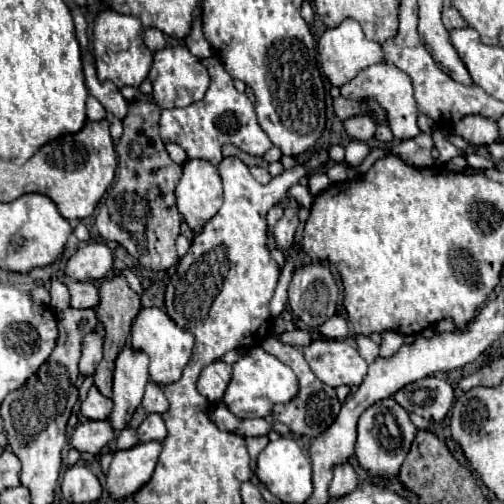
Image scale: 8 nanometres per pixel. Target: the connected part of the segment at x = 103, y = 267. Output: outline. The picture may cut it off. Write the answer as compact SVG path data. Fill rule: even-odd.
M102 243L80 247L66 263L66 275L74 281L102 279L112 271L112 253Z

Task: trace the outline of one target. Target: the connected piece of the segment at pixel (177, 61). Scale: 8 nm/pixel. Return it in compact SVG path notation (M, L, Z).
M176 45L176 47L166 47L154 53L154 65L150 69L148 79L154 85L154 101L162 109L174 109L174 107L188 107L194 101L200 101L208 87L210 87L210 75L208 69L200 63L196 55L190 55L186 45Z

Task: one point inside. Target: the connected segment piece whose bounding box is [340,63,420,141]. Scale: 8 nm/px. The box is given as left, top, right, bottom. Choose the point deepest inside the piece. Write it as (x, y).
(390, 88)

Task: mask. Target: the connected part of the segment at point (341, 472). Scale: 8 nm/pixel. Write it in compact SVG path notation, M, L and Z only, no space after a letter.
M344 463L344 465L336 465L334 467L334 479L330 483L330 497L332 499L338 499L350 491L354 491L358 485L358 477L356 477L356 471L350 463Z

